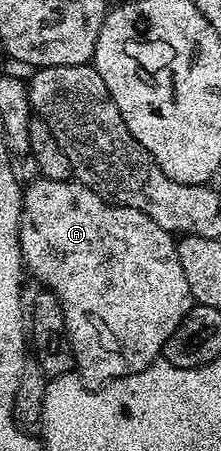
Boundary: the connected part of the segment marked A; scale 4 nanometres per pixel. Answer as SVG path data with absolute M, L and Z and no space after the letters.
M36 178L32 185L23 189L24 208L20 212L20 254L22 264L41 280L41 285L48 287L62 302L62 310L68 327L68 337L74 350L76 359L75 373L87 388L93 390L104 387L111 380L117 380L130 374L138 374L146 370L163 353L166 338L174 334L178 322L193 306L193 298L190 294L190 286L186 282L186 274L182 270L182 262L178 262L176 253L176 240L173 233L168 232L158 222L154 222L146 214L142 214L136 208L117 208L101 198L89 185L76 178L66 180L46 180Z

